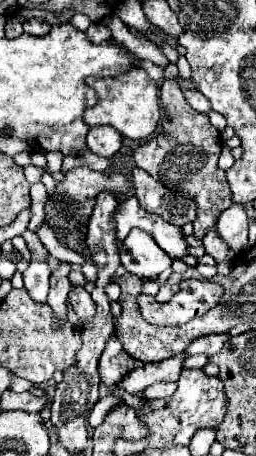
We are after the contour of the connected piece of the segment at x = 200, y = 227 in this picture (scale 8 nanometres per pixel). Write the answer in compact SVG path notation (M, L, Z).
M163 80L159 96L165 116L161 120L163 132L151 138L147 144L141 144L135 150L133 160L137 168L143 168L155 180L167 184L167 188L183 190L195 196L195 202L199 204L199 216L195 220L195 238L203 238L215 224L217 216L231 206L231 188L225 180L225 172L217 166L217 158L221 154L221 138L217 128L211 126L207 114L195 112L185 102L183 92L175 80Z

